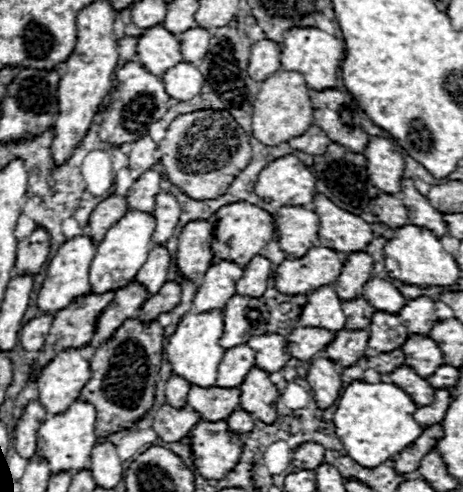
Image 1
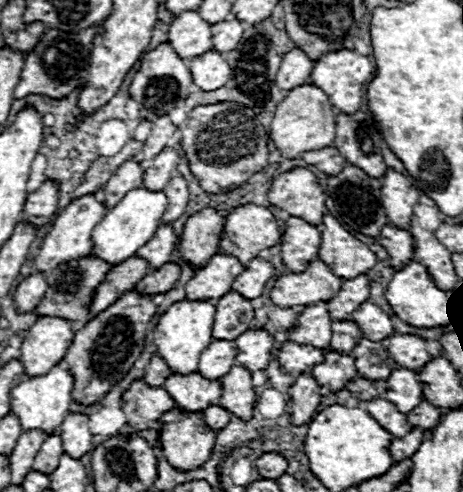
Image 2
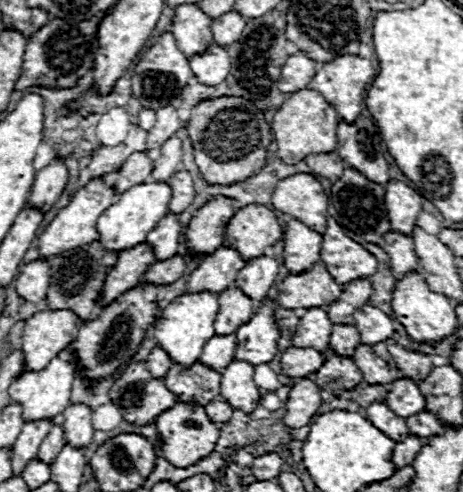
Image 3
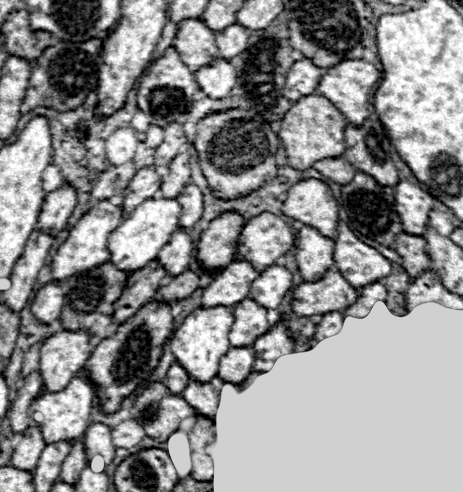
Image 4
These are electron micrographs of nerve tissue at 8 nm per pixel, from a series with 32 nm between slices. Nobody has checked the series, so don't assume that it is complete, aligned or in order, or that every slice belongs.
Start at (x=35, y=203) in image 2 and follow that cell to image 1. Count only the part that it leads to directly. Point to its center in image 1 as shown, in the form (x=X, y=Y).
(x=33, y=252)

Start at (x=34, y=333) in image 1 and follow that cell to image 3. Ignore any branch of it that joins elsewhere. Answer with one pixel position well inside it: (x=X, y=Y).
(x=33, y=282)

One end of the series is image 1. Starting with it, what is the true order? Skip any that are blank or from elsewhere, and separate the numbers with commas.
1, 2, 4, 3

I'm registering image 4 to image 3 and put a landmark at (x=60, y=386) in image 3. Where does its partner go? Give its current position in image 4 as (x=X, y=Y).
(x=80, y=404)

